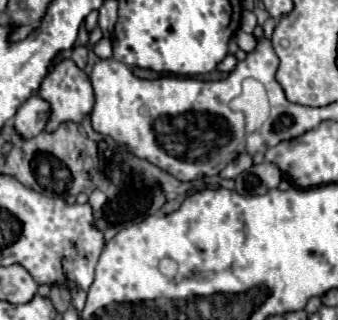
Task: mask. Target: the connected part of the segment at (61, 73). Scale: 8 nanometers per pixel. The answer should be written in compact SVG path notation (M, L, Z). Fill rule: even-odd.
M71 59L57 63L41 83L39 95L51 103L51 119L47 131L65 121L81 121L93 109L93 87L89 77L77 69Z

